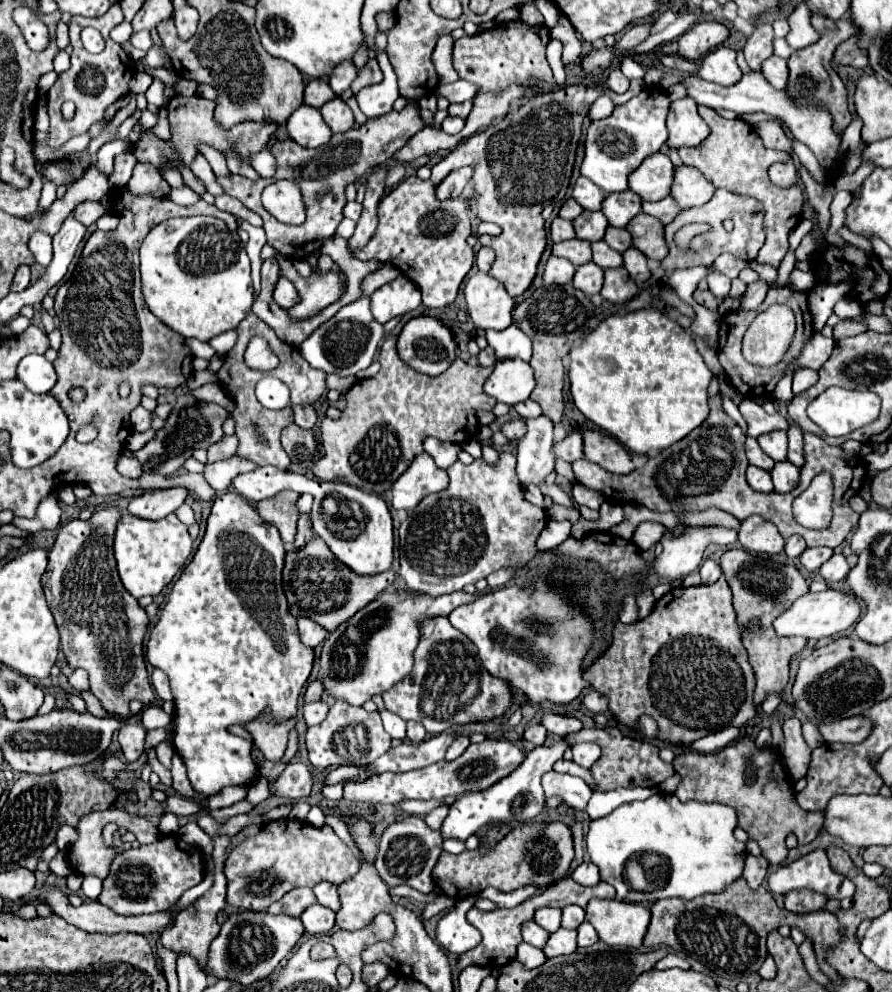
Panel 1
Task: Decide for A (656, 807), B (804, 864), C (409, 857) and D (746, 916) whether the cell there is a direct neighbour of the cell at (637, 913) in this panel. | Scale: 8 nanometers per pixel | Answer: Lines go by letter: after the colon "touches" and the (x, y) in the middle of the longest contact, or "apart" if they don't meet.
A: touches (627, 901)
B: apart
C: apart
D: touches (648, 925)

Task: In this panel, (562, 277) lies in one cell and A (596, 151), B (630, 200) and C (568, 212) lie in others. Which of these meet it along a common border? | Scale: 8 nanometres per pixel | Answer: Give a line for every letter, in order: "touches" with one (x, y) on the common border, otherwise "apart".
A: apart
B: apart
C: apart

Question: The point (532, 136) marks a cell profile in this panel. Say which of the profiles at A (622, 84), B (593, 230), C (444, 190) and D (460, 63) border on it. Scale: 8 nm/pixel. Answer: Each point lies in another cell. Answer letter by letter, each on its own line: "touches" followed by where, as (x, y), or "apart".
A: touches (615, 91)
B: apart
C: touches (458, 169)
D: touches (545, 90)

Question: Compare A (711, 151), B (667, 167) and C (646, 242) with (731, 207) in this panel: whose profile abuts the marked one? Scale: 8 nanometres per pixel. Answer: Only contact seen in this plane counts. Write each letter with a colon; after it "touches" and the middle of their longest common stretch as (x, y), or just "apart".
A: touches (762, 210)
B: apart
C: touches (666, 243)

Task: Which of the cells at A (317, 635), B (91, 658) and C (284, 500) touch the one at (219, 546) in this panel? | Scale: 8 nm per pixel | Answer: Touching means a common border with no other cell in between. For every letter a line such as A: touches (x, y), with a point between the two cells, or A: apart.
A: touches (299, 636)
B: touches (143, 655)
C: touches (276, 528)

